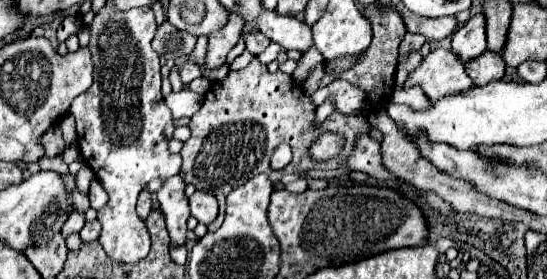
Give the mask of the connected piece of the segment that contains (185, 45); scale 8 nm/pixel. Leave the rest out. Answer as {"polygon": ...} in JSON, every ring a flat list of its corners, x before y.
{"polygon":[[163,22,157,28,151,46,165,60,175,60,175,58,179,58,183,54,191,54,195,42,197,42,195,36,191,36,191,34,187,34,183,30,177,30,171,22]]}

